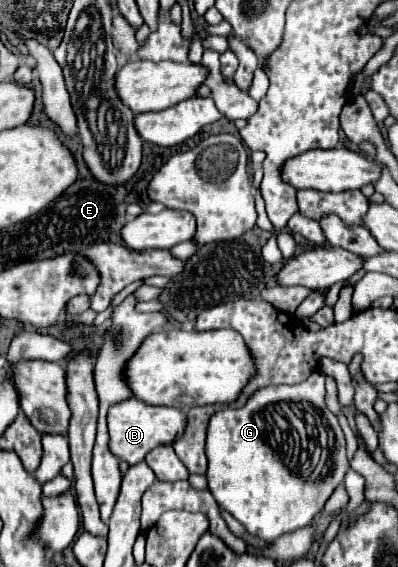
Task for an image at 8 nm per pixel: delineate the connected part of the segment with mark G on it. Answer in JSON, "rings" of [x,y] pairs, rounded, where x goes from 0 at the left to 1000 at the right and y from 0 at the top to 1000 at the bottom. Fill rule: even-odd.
{"rings":[[[794,653],[769,674],[754,674],[754,677],[704,677],[704,681],[668,681],[668,684],[653,684],[643,688],[623,709],[608,716],[608,720],[568,720],[568,723],[553,723],[543,727],[533,737],[528,737],[528,748],[523,748],[523,762],[518,762],[518,808],[523,808],[523,829],[518,829],[518,847],[523,847],[523,864],[533,868],[533,875],[543,878],[543,885],[553,889],[553,896],[573,899],[603,924],[613,924],[613,931],[633,942],[633,945],[648,945],[658,952],[673,952],[683,956],[688,949],[698,949],[704,942],[714,938],[734,938],[744,931],[764,931],[784,910],[794,903],[804,903],[819,889],[819,882],[829,878],[829,871],[839,868],[839,861],[849,854],[864,850],[864,836],[874,829],[874,811],[869,811],[869,776],[864,776],[864,765],[859,765],[859,755],[849,748],[849,737],[819,720],[814,713],[814,667],[819,660]]]}

